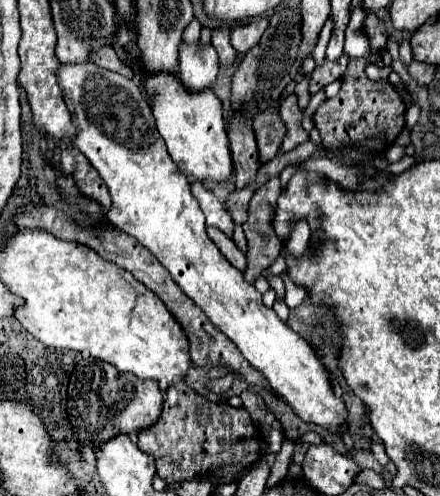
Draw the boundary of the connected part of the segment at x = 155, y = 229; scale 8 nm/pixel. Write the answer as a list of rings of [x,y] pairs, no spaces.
[[[77,63],[77,67],[63,65],[57,77],[63,87],[65,103],[71,113],[75,113],[73,119],[77,125],[77,137],[73,143],[81,153],[85,153],[109,187],[113,203],[107,211],[107,219],[111,225],[133,235],[137,241],[149,247],[149,251],[153,251],[161,265],[171,273],[175,283],[195,301],[197,307],[203,309],[209,321],[237,345],[243,357],[269,379],[273,391],[279,393],[303,421],[317,423],[329,433],[337,433],[337,429],[347,421],[347,409],[343,401],[333,395],[327,371],[319,363],[311,345],[287,323],[283,323],[273,309],[263,305],[261,293],[249,281],[245,281],[243,273],[223,257],[219,247],[205,233],[205,215],[197,199],[191,195],[189,181],[185,175],[181,175],[181,171],[177,171],[177,165],[169,157],[165,141],[157,131],[147,95],[139,83],[121,77],[119,73],[107,71],[95,63]]]

